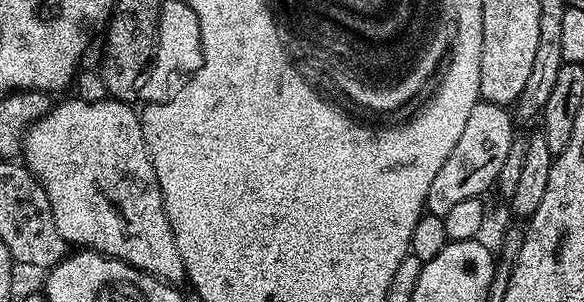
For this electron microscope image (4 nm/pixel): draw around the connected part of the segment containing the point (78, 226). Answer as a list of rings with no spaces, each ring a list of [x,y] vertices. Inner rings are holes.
[[[103,97],[104,99],[68,99],[65,103],[57,102],[53,106],[51,111],[48,111],[43,115],[42,118],[33,123],[31,127],[28,128],[28,132],[24,135],[24,141],[22,144],[22,159],[26,164],[29,171],[35,177],[40,184],[46,189],[46,197],[50,197],[50,209],[54,213],[54,225],[58,225],[58,233],[62,233],[62,237],[70,245],[75,245],[80,249],[87,249],[89,251],[99,251],[101,255],[113,255],[115,259],[121,259],[130,264],[130,266],[138,269],[139,271],[145,271],[151,275],[155,275],[156,278],[164,280],[166,283],[171,283],[173,285],[180,285],[185,282],[186,276],[184,274],[184,266],[182,265],[182,257],[178,253],[178,245],[174,241],[174,233],[170,229],[170,221],[166,217],[166,209],[164,208],[164,202],[162,201],[162,193],[160,192],[160,186],[158,185],[158,177],[156,176],[156,170],[154,165],[150,161],[150,153],[146,149],[146,141],[142,137],[142,125],[140,124],[140,117],[137,108],[132,108],[133,104],[128,101],[121,101],[118,99],[113,99],[111,97]]]

